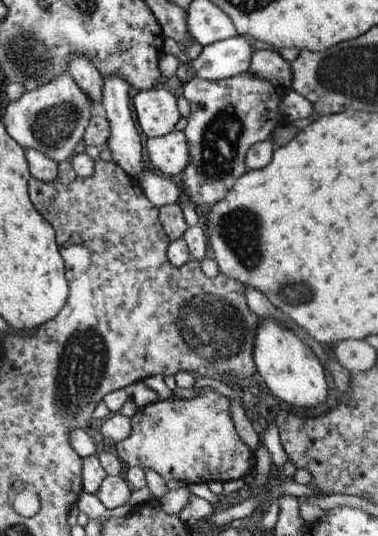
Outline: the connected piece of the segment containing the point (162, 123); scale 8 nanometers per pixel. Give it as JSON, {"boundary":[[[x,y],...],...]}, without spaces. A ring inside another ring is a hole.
{"boundary":[[[145,89],[132,97],[138,129],[147,138],[160,137],[174,130],[180,118],[176,109],[177,94],[166,89]]]}

